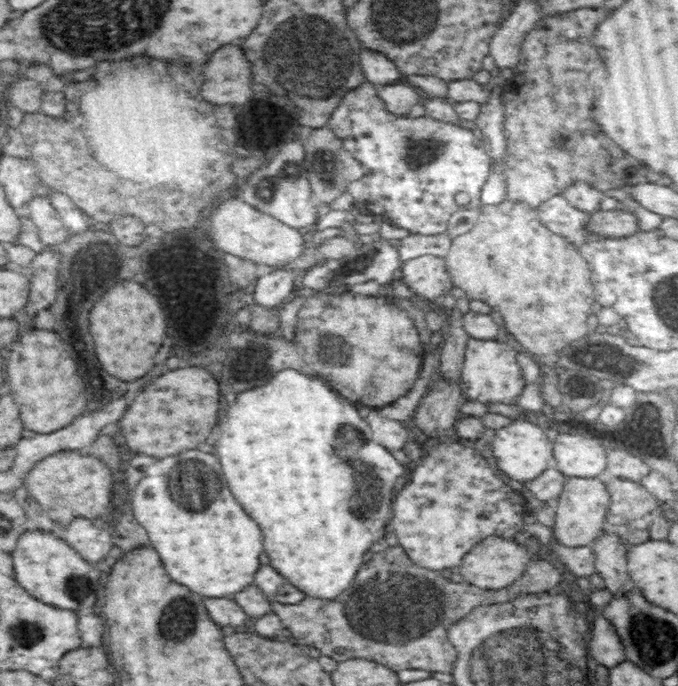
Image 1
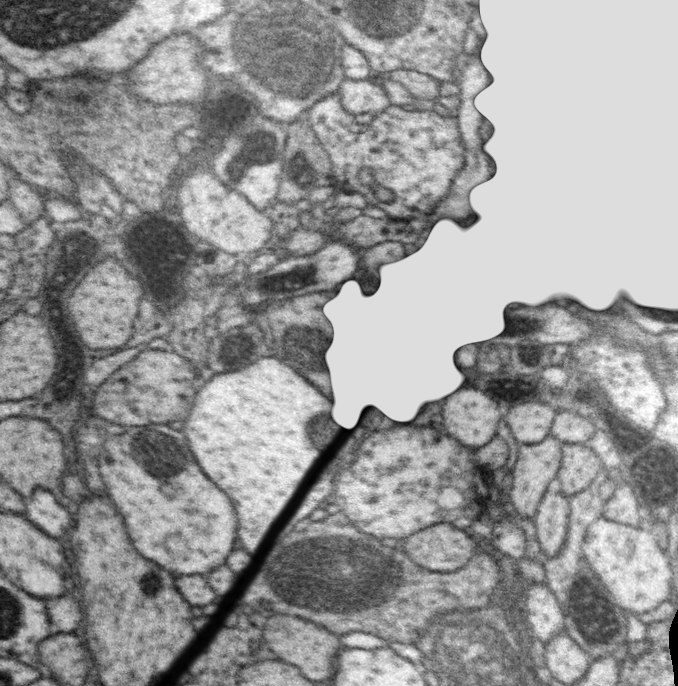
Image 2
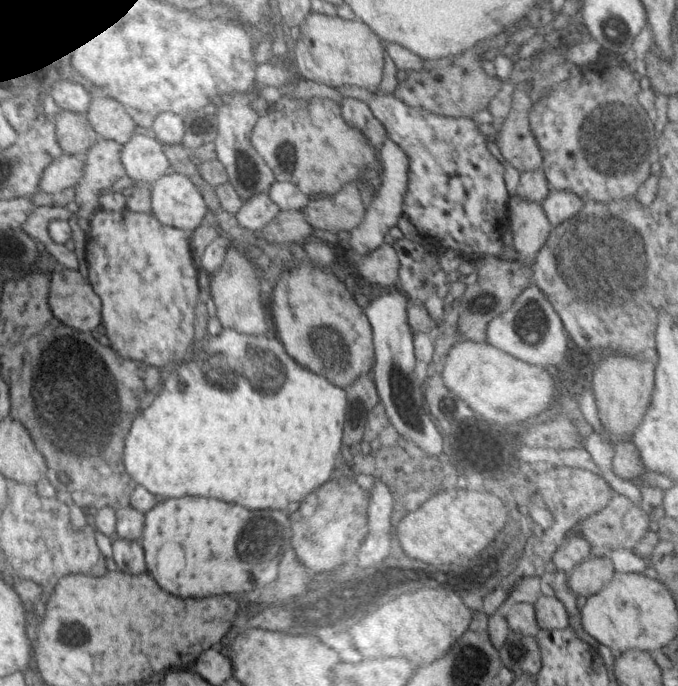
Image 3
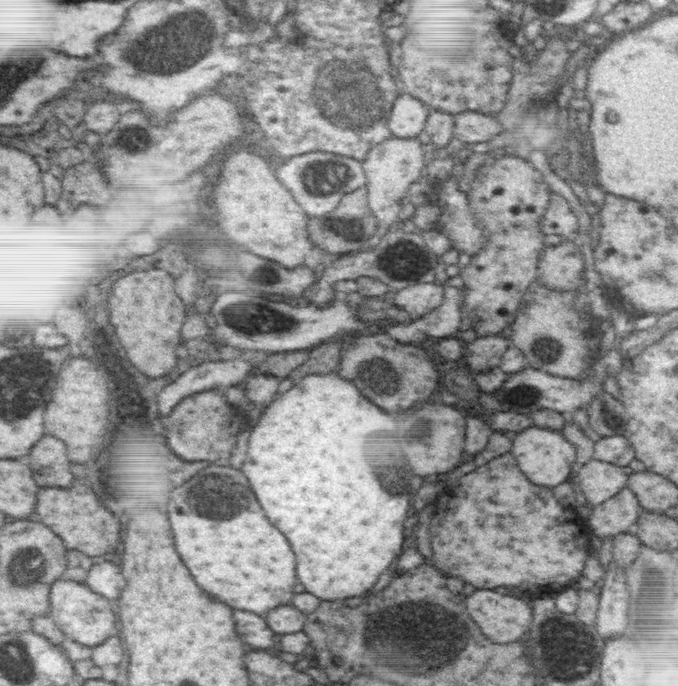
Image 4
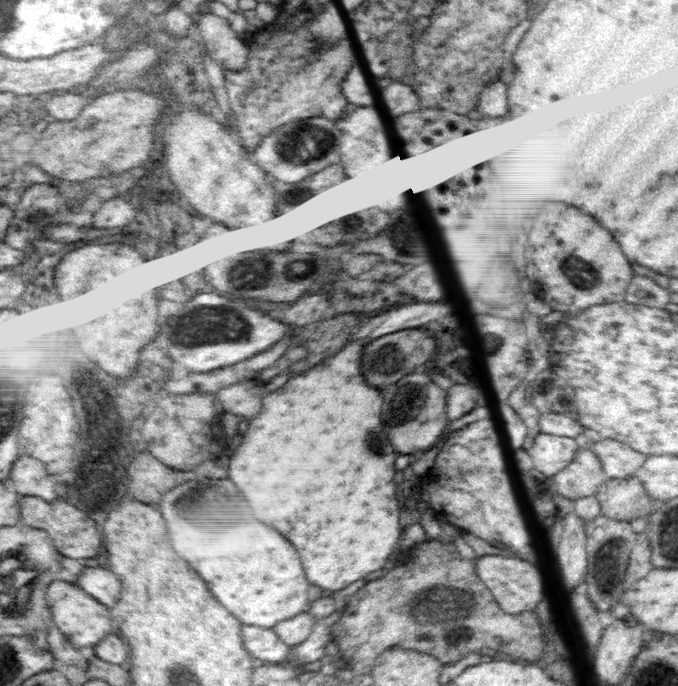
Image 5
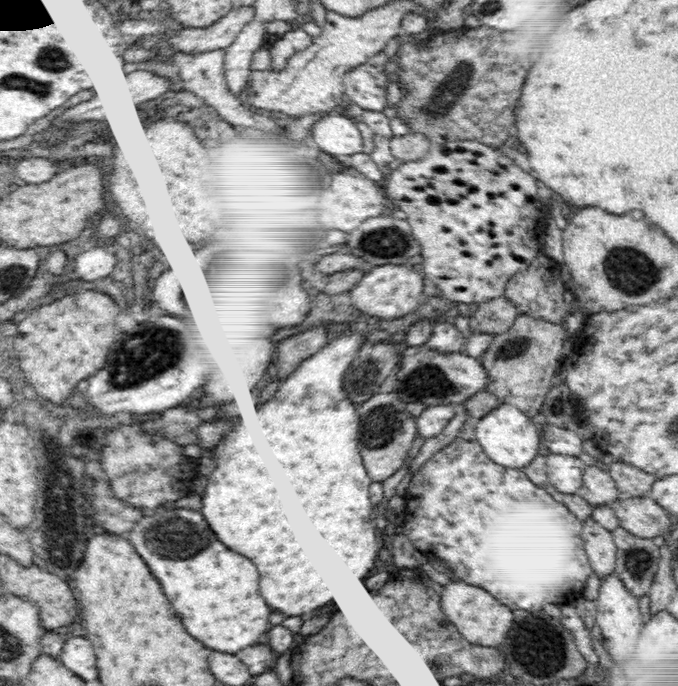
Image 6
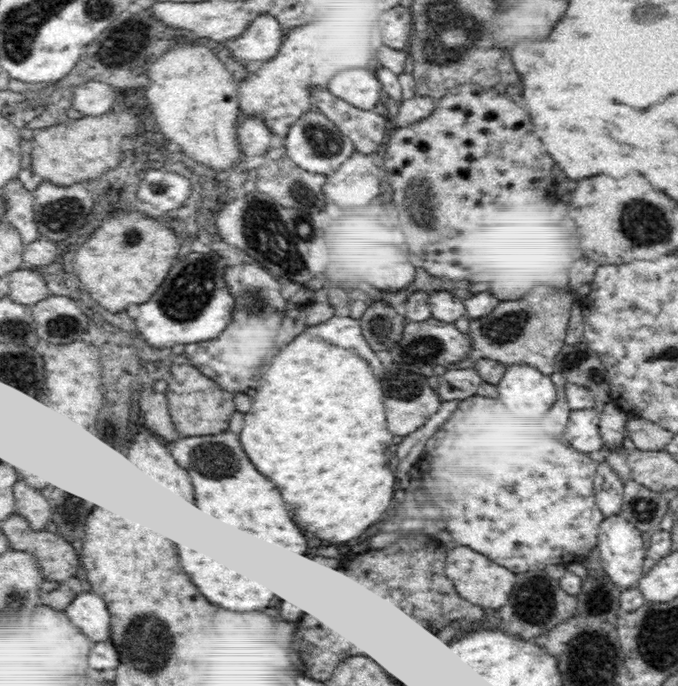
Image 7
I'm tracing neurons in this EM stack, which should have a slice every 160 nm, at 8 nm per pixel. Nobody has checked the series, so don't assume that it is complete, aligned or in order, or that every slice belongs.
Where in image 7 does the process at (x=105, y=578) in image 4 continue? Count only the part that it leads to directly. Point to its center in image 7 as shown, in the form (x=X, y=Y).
(x=89, y=614)

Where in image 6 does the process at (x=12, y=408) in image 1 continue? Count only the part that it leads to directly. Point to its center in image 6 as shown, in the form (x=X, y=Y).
(x=9, y=541)

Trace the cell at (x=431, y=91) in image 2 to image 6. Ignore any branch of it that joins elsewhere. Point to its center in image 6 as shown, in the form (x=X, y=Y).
(x=407, y=149)

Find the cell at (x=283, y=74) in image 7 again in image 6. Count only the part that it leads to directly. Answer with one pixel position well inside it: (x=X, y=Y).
(x=314, y=82)

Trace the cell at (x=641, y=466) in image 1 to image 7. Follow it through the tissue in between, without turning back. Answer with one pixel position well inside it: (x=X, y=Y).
(x=646, y=436)

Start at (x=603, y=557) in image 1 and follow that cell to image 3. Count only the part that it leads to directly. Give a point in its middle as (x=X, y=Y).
(x=65, y=171)

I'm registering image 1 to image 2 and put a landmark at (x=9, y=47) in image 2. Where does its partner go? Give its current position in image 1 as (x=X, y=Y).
(x=60, y=70)

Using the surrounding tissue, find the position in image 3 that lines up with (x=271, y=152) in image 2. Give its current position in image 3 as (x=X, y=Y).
(x=522, y=313)

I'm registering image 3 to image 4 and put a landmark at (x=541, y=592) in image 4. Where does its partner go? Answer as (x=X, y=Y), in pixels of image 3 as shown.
(x=75, y=260)

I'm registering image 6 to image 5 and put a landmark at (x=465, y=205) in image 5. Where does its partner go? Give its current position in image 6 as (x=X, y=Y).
(x=493, y=201)

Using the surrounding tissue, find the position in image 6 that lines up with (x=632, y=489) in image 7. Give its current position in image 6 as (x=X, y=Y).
(x=622, y=533)

